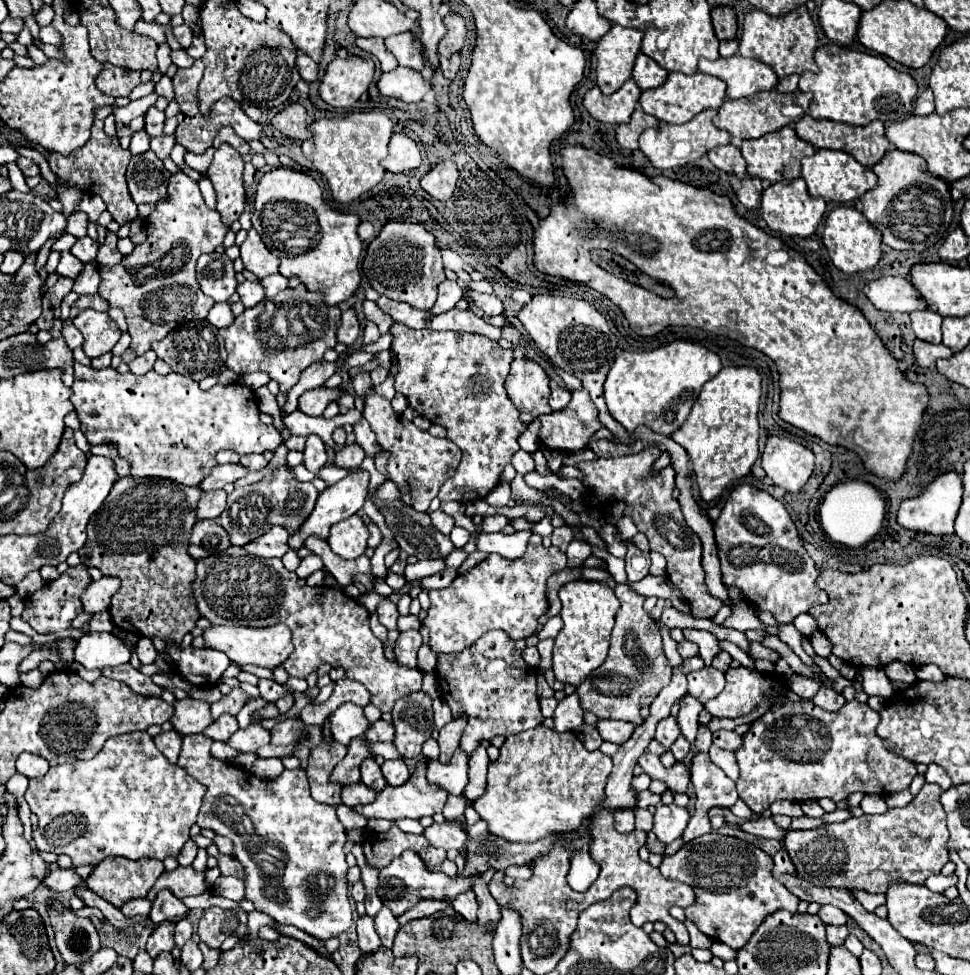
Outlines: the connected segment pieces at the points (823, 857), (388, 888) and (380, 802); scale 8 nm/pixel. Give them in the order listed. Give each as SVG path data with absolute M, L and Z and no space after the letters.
M925 784L919 796L909 802L905 808L891 808L885 814L869 816L863 814L859 818L849 818L839 824L823 824L813 830L787 830L783 846L791 856L797 872L809 880L811 884L825 884L835 888L857 888L865 892L887 892L891 880L905 880L909 884L925 884L925 880L933 874L939 874L941 868L949 862L947 854L947 822L945 810L939 802L941 788L937 784Z
M405 850L401 856L397 856L389 866L385 866L379 874L379 886L377 886L377 894L381 898L381 902L385 906L389 906L393 910L395 916L405 914L409 908L417 906L421 900L433 898L433 900L453 900L457 894L465 892L471 888L471 880L469 878L461 878L461 880L453 880L443 872L431 872L429 866L421 860L421 856L417 856L417 852L413 850Z
M421 762L415 772L409 776L407 784L399 786L399 788L391 788L387 786L385 790L381 790L377 794L377 800L365 806L355 806L351 810L355 810L357 814L363 814L365 818L387 818L387 820L399 820L399 818L421 818L421 816L433 816L437 812L443 810L443 804L447 800L447 792L439 786L427 784L425 780L425 762Z

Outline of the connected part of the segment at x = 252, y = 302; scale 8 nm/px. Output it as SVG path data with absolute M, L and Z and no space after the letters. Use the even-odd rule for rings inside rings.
M245 280L243 284L237 286L237 294L241 296L241 302L243 302L245 308L253 308L265 298L265 292L263 292L261 284L259 282L249 282L249 280Z

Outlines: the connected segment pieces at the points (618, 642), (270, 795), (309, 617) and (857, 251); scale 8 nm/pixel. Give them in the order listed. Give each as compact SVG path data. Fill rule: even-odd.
M619 584L615 588L615 596L619 598L621 608L615 616L607 660L577 686L577 694L581 698L583 710L595 714L597 718L629 720L633 724L639 724L641 706L649 706L657 692L661 692L661 688L669 684L673 670L663 654L659 626L643 610L645 596L631 590L627 584Z
M189 734L183 738L183 748L179 756L179 766L189 770L197 780L207 786L203 806L197 818L199 828L211 828L221 836L227 836L235 844L235 858L247 870L247 900L255 904L259 912L269 914L281 924L297 926L299 930L311 934L313 938L325 942L349 930L353 922L353 912L349 904L349 882L347 882L347 862L343 844L347 840L345 828L341 826L337 812L329 804L315 802L309 794L309 782L305 770L283 770L275 780L259 780L249 770L243 770L231 762L219 760L211 754L213 740L205 734ZM321 886L327 886L327 894L321 894Z
M229 546L225 552L217 556L207 556L197 560L197 578L191 584L193 598L197 602L197 610L201 616L205 616L211 624L233 624L233 626L275 626L275 624L287 624L293 632L293 646L295 650L291 656L283 662L283 668L289 676L295 678L307 678L311 672L315 672L321 664L331 664L345 668L347 678L361 682L371 692L371 704L375 704L381 712L391 712L395 702L399 698L409 696L411 692L421 690L421 672L409 670L397 662L389 662L381 650L381 642L373 636L369 628L369 612L365 606L361 606L355 598L347 596L343 590L333 586L299 586L297 574L289 572L279 558L257 558L247 554L243 548Z
M837 206L825 218L823 244L825 244L833 264L847 274L871 270L881 258L881 232L873 224L869 224L869 220L865 220L865 216L859 210L855 210L853 206Z

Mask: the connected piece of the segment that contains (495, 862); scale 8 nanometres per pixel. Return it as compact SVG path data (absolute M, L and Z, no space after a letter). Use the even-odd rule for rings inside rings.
M483 820L469 826L469 834L473 844L469 844L469 864L465 864L463 876L469 876L469 872L485 872L487 868L505 870L513 864L525 866L533 856L549 852L553 840L557 838L549 836L535 844L509 844L505 840L489 836Z

